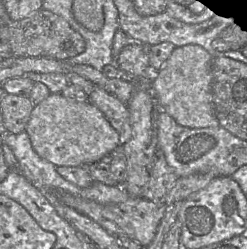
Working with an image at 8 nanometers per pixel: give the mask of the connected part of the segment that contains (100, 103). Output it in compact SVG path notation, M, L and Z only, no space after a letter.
M96 85L94 90L88 95L88 102L95 105L118 132L120 147L130 139L132 128L127 104L122 103L115 95Z

